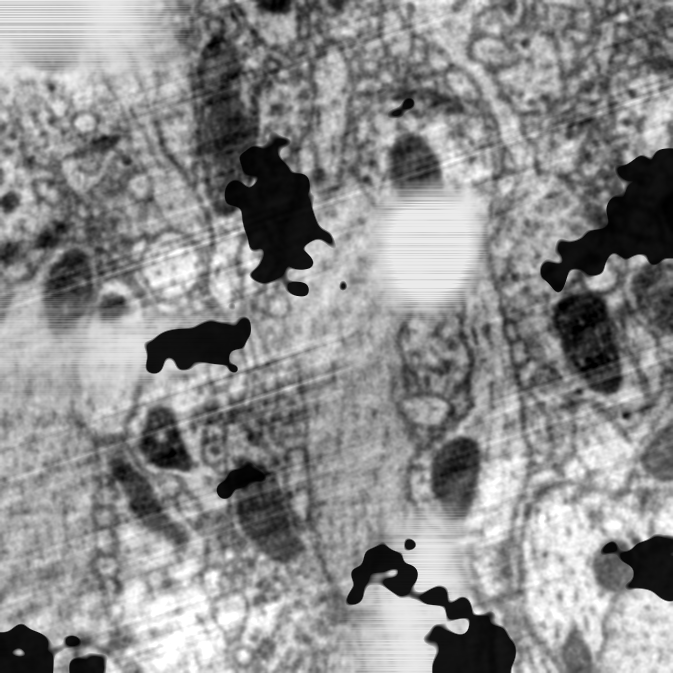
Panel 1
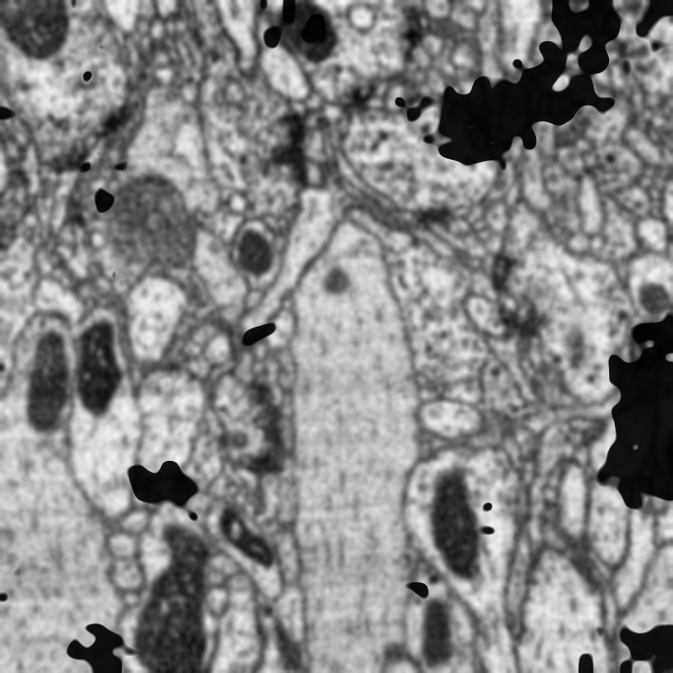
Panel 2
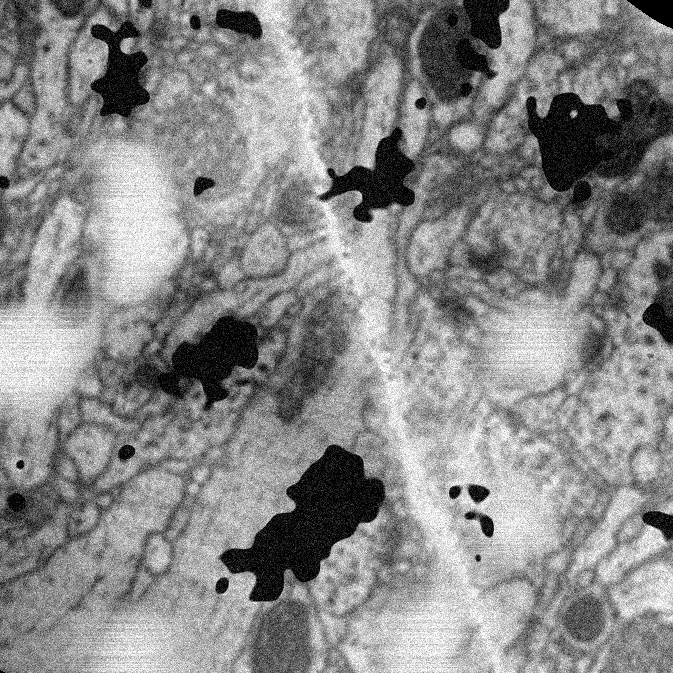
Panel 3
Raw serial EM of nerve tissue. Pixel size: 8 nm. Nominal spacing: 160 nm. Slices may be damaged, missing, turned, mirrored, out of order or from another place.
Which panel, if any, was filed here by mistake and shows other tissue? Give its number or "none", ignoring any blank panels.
none

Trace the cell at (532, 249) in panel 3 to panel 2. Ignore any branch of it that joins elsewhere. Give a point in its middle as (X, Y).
(432, 156)

